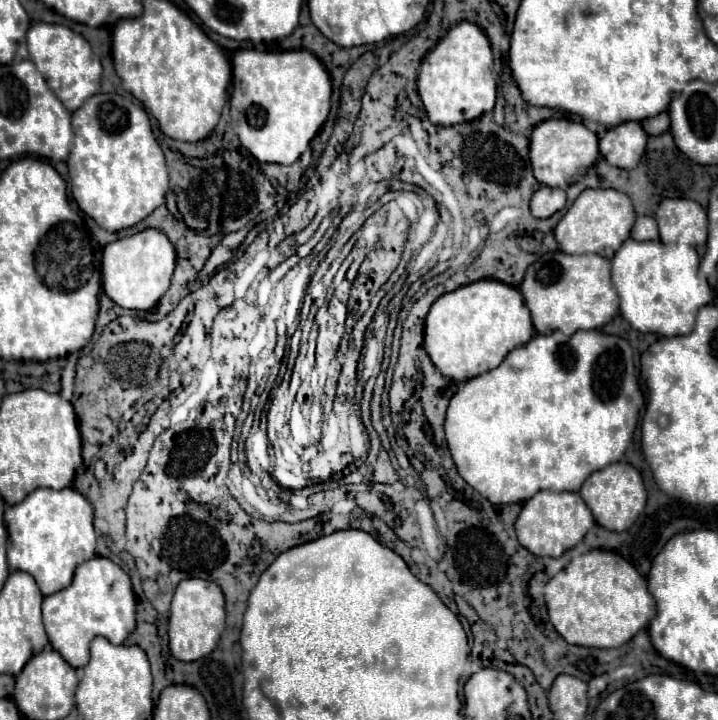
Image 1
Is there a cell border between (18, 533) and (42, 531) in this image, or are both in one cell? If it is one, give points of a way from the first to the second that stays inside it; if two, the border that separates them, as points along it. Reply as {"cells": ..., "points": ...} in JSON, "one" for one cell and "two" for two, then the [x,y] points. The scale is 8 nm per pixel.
{"cells":"one","points":[[18,538]]}

